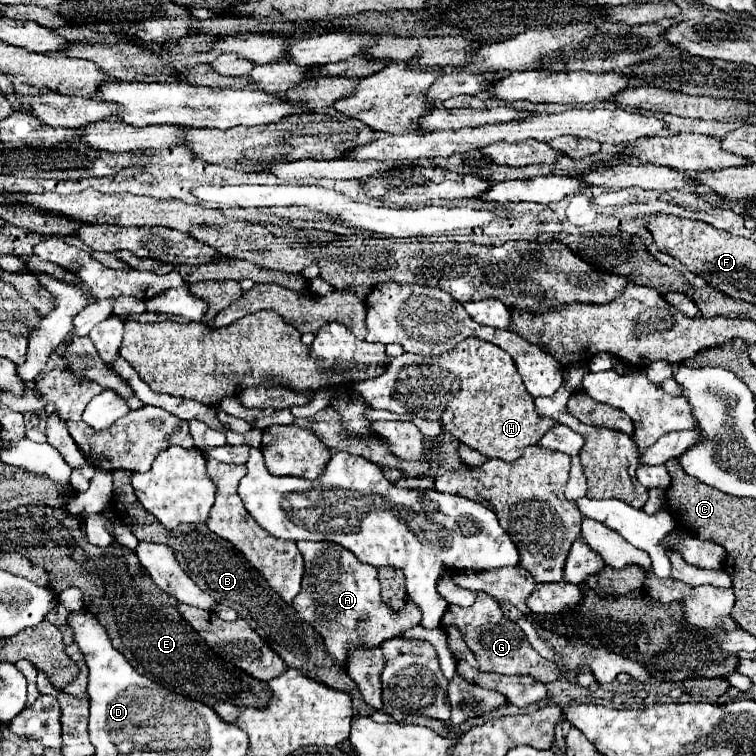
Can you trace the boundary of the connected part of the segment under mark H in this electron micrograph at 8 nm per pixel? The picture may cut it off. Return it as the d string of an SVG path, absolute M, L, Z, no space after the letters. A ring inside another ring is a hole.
M477 337L463 339L455 349L439 357L419 357L415 353L403 353L389 361L385 373L375 379L363 379L353 383L353 389L375 409L387 409L399 415L419 417L427 421L439 421L443 429L457 441L483 453L485 457L499 457L503 461L515 461L523 455L523 449L537 445L547 429L555 425L553 419L535 413L533 397L527 393L523 379L519 377L511 355L497 345L481 341Z

